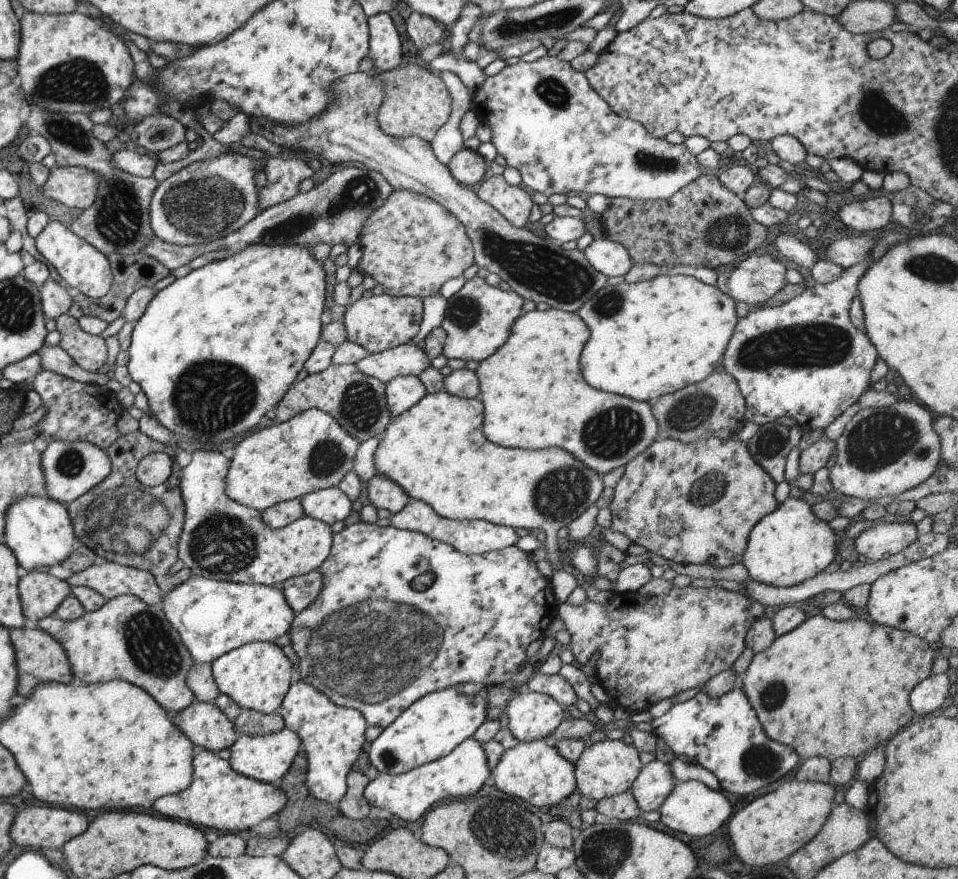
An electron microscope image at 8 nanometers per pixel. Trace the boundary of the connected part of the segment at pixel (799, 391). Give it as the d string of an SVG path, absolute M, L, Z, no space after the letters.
M865 258L862 262L858 262L852 267L847 267L834 281L806 288L803 293L795 296L787 303L781 304L781 306L751 308L749 315L743 318L738 317L736 327L724 350L719 368L723 371L727 371L736 380L736 385L744 398L744 417L746 420L754 422L759 426L774 421L776 418L781 418L781 416L789 416L789 418L793 418L795 422L798 422L799 427L802 429L824 429L825 426L831 424L843 410L847 410L851 404L855 404L859 395L870 386L869 374L871 374L871 370L873 370L873 366L875 366L875 360L877 360L878 354L876 353L875 347L871 344L871 341L867 338L867 335L853 326L849 319L848 310L851 305L851 298L856 295L856 284L859 277L873 261L871 258Z

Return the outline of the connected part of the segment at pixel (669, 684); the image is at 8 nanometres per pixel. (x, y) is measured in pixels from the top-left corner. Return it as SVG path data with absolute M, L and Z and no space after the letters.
M688 585L681 589L672 588L667 594L658 596L637 596L636 593L621 593L617 589L613 592L613 596L608 602L603 605L589 600L582 606L577 607L568 603L561 603L558 605L556 616L563 620L563 628L565 628L570 636L570 651L574 656L574 660L577 660L580 664L587 664L587 662L593 664L593 666L595 666L597 682L611 698L611 701L614 701L618 706L623 706L629 712L637 712L648 710L648 707L652 704L661 702L661 700L665 700L665 698L672 697L675 694L679 694L679 692L683 692L683 690L689 690L689 688L693 688L694 686L703 686L711 676L715 676L715 674L719 674L719 672L723 672L723 670L731 669L733 662L737 660L737 656L739 656L745 648L744 638L746 632L755 621L763 619L764 616L767 618L770 613L771 611L769 608L764 608L761 603L753 599L746 599L745 595L739 594L738 592L727 591L719 587L695 588L694 586Z

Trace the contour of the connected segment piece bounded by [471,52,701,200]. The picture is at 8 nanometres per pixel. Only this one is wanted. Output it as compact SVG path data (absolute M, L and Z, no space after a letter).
M548 53L532 62L518 61L506 64L495 76L487 77L482 85L472 94L473 107L480 121L487 124L491 130L491 141L497 154L505 159L506 166L518 170L521 175L521 185L529 192L541 192L545 196L550 194L565 194L566 192L585 192L585 194L600 194L607 198L619 197L631 200L663 200L668 199L676 190L689 184L700 174L699 164L695 157L681 144L669 144L664 138L653 138L637 121L624 119L615 114L608 104L589 86L584 72L575 71L567 61L561 61L556 53Z

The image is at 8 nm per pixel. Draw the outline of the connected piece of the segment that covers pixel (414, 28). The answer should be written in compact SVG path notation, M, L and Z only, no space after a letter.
M411 11L409 17L405 20L406 33L410 42L418 49L424 49L426 46L443 42L445 31L439 27L432 18Z

